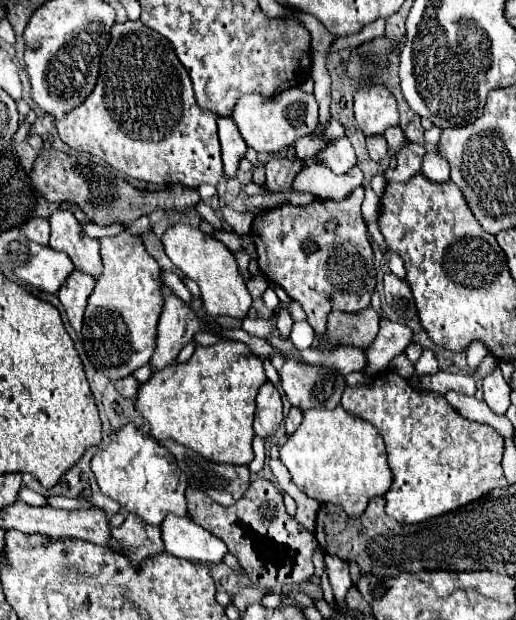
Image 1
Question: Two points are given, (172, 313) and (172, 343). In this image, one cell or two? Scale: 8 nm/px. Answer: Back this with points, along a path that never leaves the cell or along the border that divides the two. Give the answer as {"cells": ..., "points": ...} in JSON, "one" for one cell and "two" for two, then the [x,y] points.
{"cells":"one","points":[[166,329]]}

